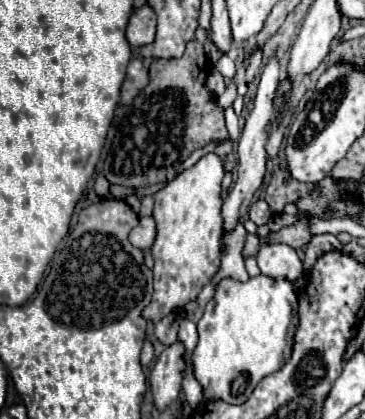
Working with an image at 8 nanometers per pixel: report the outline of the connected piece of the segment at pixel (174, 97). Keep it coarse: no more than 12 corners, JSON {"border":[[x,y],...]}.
{"border":[[197,40],[113,120],[111,184],[167,182],[229,138]]}

